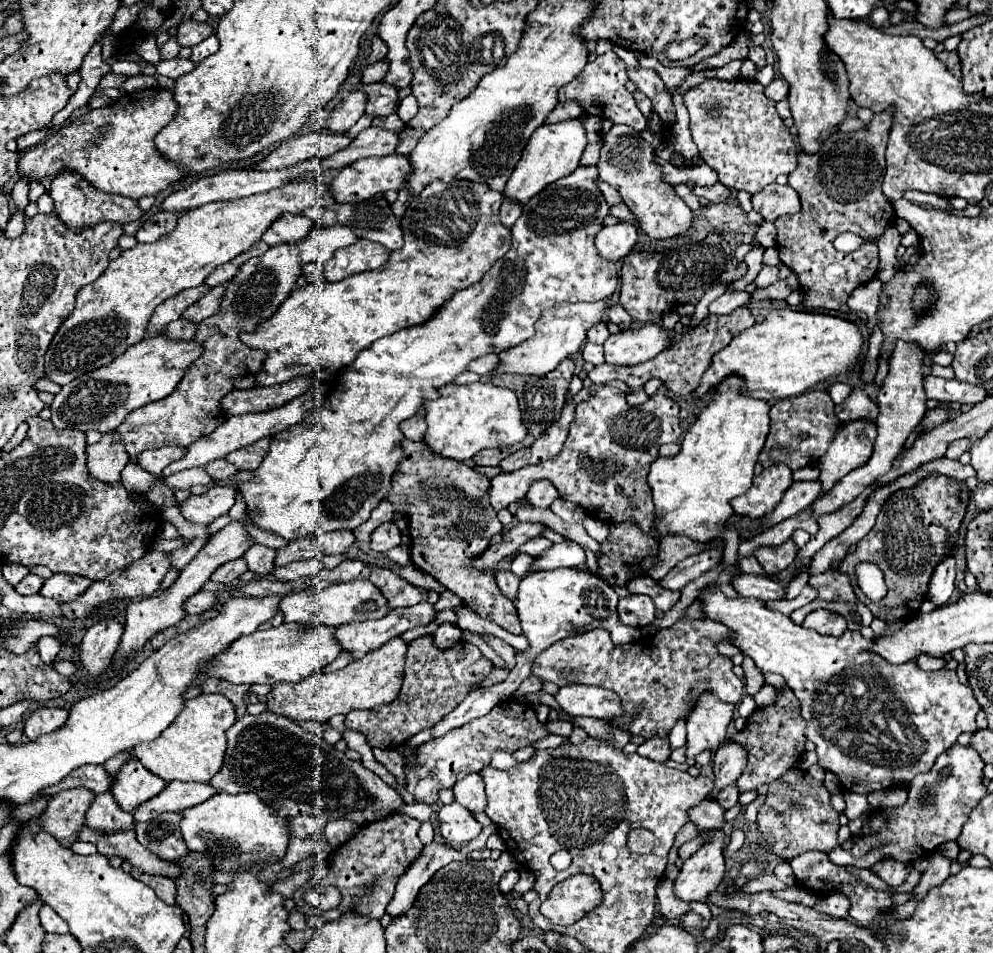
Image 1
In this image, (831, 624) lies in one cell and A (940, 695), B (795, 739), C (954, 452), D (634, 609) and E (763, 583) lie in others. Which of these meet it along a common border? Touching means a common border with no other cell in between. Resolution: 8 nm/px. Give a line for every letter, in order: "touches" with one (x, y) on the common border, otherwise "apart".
A: touches (823, 633)
B: apart
C: apart
D: apart
E: apart

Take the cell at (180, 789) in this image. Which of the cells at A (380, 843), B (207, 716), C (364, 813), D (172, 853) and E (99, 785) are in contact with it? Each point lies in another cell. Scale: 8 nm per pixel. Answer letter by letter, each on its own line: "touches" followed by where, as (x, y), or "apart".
A: apart
B: touches (188, 781)
C: touches (214, 787)
D: touches (158, 816)
E: apart

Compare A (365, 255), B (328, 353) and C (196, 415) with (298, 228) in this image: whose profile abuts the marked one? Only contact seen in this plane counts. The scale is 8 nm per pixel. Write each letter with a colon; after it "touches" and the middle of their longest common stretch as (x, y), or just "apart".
A: apart
B: apart
C: touches (295, 240)

